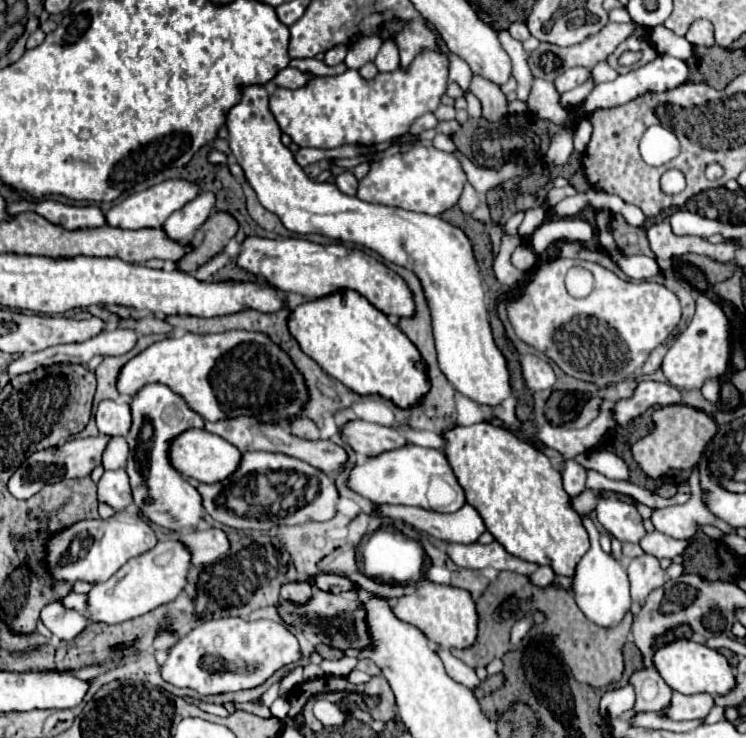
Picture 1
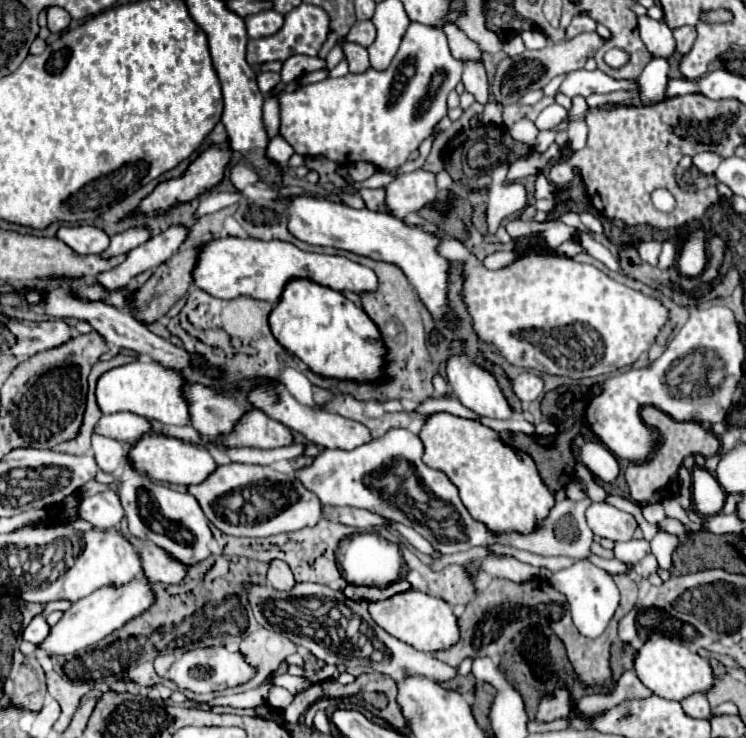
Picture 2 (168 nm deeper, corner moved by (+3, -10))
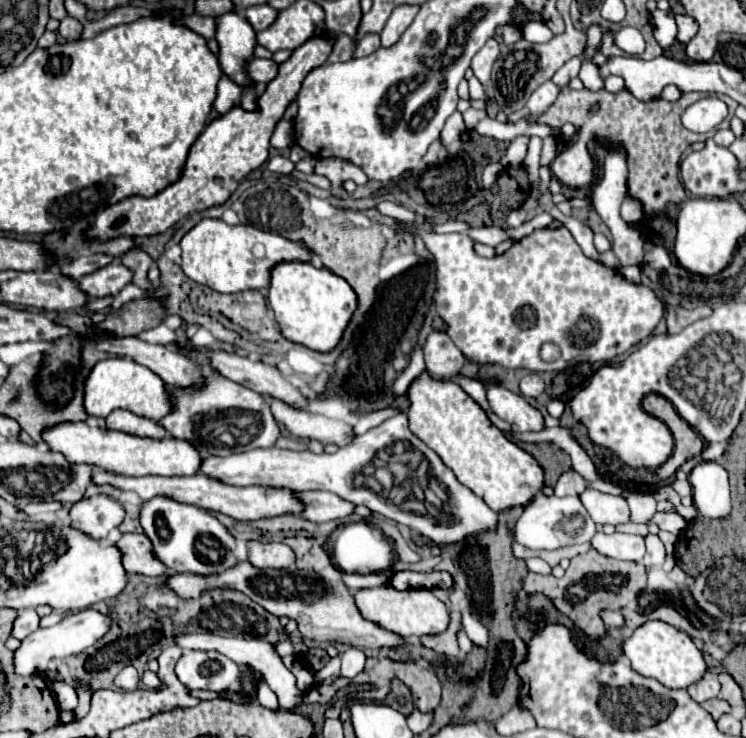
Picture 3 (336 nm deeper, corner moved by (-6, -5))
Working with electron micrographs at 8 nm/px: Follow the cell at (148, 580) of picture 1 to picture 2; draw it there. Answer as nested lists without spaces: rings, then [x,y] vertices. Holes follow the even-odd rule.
[[[142,577],[140,581],[134,579],[120,587],[102,587],[98,591],[94,591],[92,595],[72,603],[72,607],[64,611],[62,619],[54,627],[50,627],[50,635],[38,647],[50,657],[72,655],[76,651],[88,649],[88,647],[96,645],[98,641],[102,641],[104,637],[108,637],[112,631],[120,629],[130,619],[144,613],[152,603],[154,603],[154,593],[152,593],[150,581],[146,577]]]

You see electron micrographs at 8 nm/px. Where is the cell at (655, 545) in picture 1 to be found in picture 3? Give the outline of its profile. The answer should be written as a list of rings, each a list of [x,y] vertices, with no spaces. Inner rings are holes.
[[[597,532],[595,538],[591,540],[591,544],[597,552],[607,554],[607,556],[617,558],[617,560],[639,562],[645,556],[645,538],[635,536],[635,534],[615,532],[615,534],[607,536],[603,532]]]

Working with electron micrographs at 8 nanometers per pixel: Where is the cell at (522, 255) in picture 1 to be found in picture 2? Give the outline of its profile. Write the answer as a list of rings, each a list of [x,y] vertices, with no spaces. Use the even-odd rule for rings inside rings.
[[[502,249],[502,251],[496,251],[496,253],[488,255],[488,257],[484,257],[482,263],[484,263],[486,269],[502,269],[502,267],[510,265],[514,259],[516,259],[516,253],[514,251]]]

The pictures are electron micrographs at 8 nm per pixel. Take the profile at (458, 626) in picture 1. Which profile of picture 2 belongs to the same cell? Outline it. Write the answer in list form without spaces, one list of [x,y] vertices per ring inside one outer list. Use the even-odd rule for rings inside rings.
[[[422,591],[398,593],[398,595],[392,595],[390,599],[370,603],[368,611],[370,611],[372,619],[384,631],[388,631],[396,639],[412,645],[418,651],[432,653],[432,651],[440,651],[440,649],[448,649],[458,641],[458,623],[456,623],[456,615],[452,613],[452,607],[446,601],[432,597],[428,593],[422,593]]]

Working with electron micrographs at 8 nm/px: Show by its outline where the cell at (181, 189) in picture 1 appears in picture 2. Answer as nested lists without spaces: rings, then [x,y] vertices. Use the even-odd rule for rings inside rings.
[[[132,227],[120,235],[114,235],[110,241],[110,247],[102,253],[104,259],[110,259],[114,255],[124,255],[128,251],[132,251],[134,247],[146,243],[150,239],[150,231],[144,227]]]

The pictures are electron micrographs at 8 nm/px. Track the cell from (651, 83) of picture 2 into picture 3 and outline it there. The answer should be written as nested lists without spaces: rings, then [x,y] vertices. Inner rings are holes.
[[[655,10],[651,14],[651,26],[653,26],[653,34],[655,34],[655,40],[659,42],[659,46],[663,50],[669,50],[673,46],[673,42],[677,40],[677,26],[673,20],[673,12]]]

